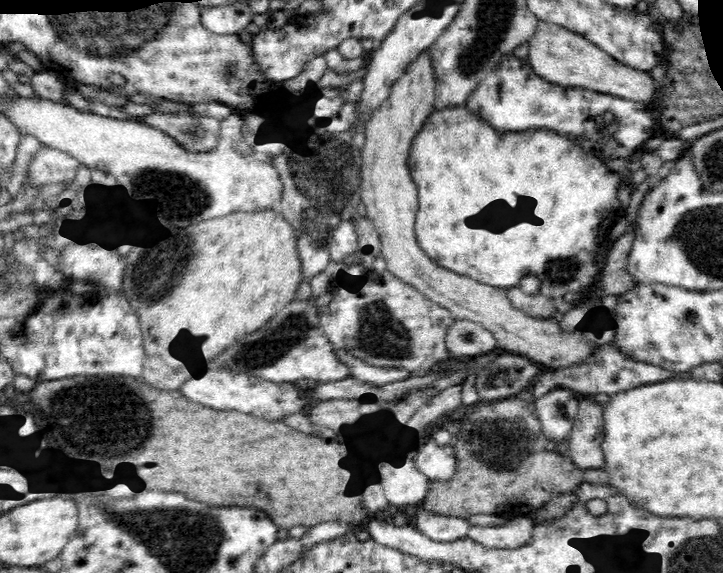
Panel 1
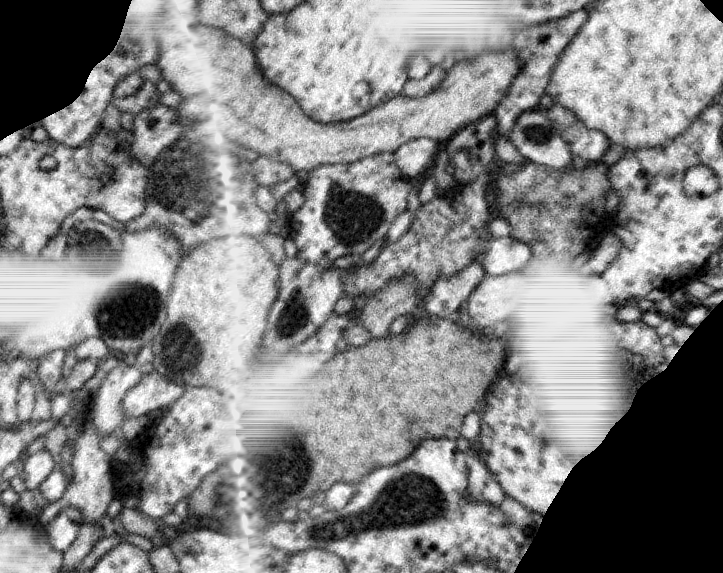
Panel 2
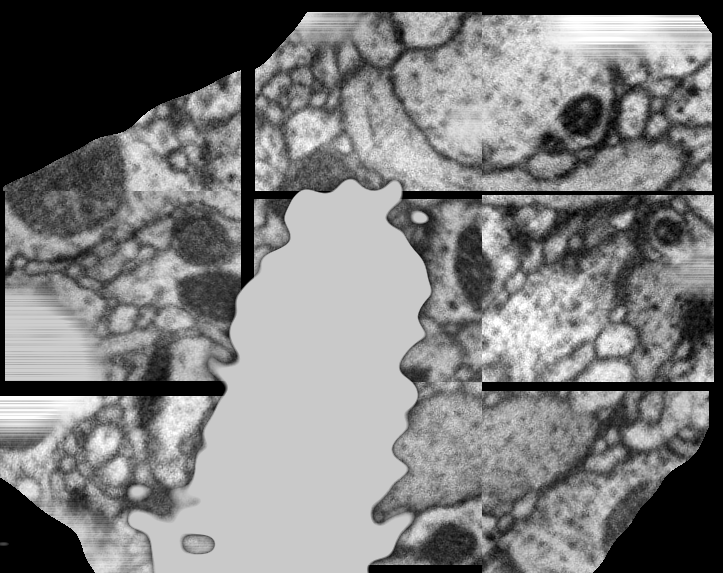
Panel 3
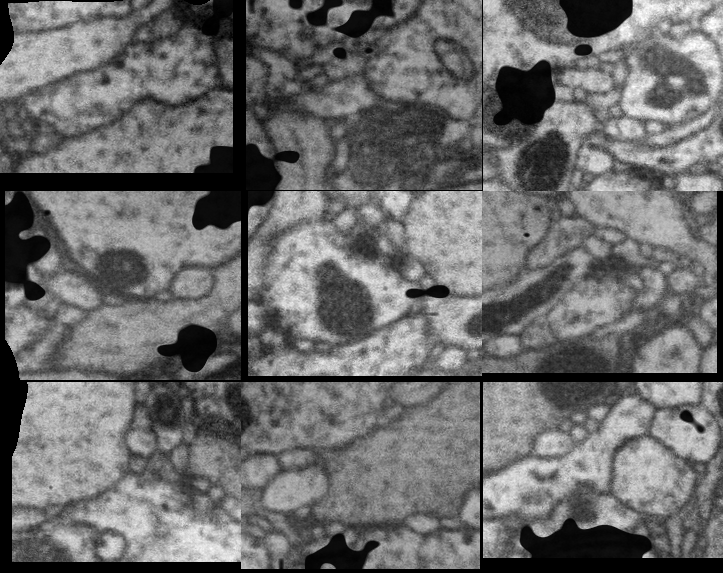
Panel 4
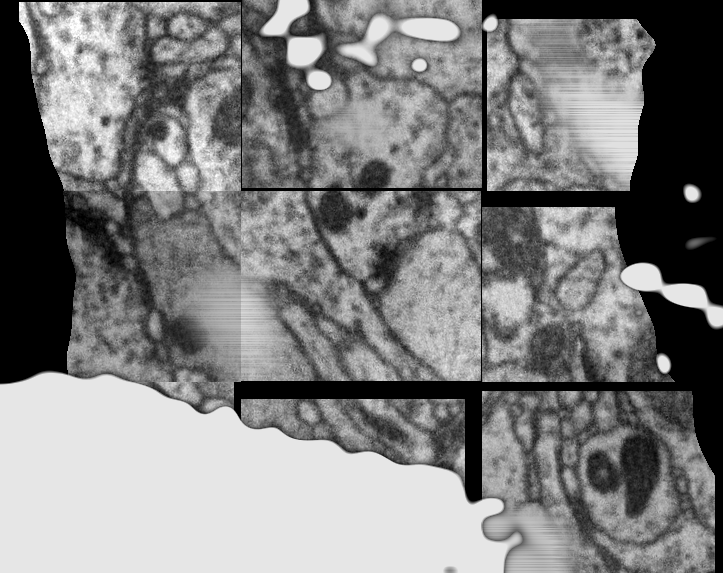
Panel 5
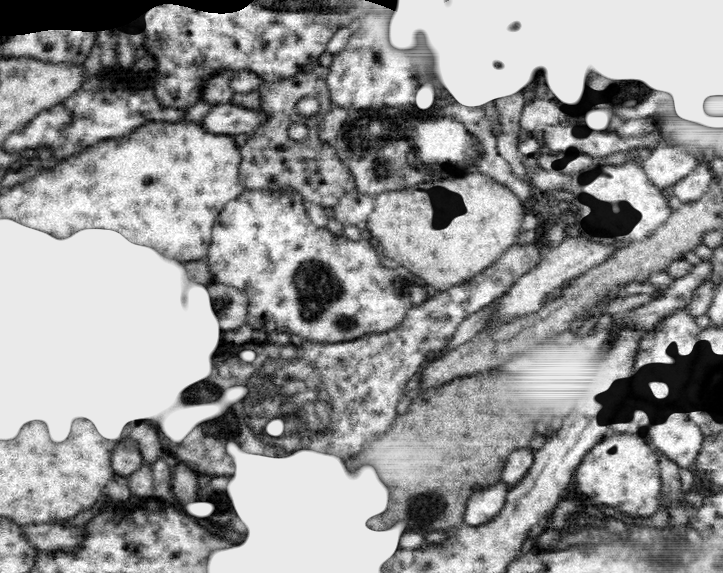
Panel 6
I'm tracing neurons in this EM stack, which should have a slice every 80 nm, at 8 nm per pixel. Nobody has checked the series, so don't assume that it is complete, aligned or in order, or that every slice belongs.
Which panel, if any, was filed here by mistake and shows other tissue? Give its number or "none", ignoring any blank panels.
none

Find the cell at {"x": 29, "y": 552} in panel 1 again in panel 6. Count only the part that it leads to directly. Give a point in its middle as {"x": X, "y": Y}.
{"x": 621, "y": 473}

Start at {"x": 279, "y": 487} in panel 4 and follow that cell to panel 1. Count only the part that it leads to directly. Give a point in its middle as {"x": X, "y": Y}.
{"x": 403, "y": 486}

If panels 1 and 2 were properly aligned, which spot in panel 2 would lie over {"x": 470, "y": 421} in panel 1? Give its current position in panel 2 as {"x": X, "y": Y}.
{"x": 488, "y": 209}

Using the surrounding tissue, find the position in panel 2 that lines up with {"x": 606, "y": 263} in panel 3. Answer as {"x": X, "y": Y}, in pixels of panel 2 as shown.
{"x": 483, "y": 179}

